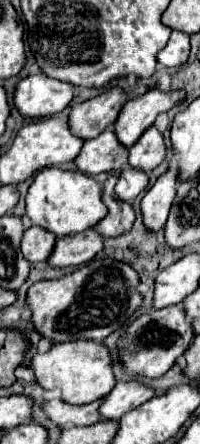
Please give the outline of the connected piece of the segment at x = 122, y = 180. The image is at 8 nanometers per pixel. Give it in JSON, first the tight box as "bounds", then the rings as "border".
{"bounds":[115,168,149,202],"border":[[[127,168],[119,174],[119,182],[115,184],[115,194],[123,202],[135,200],[149,184],[149,178],[145,172],[139,172],[135,168]]]}

